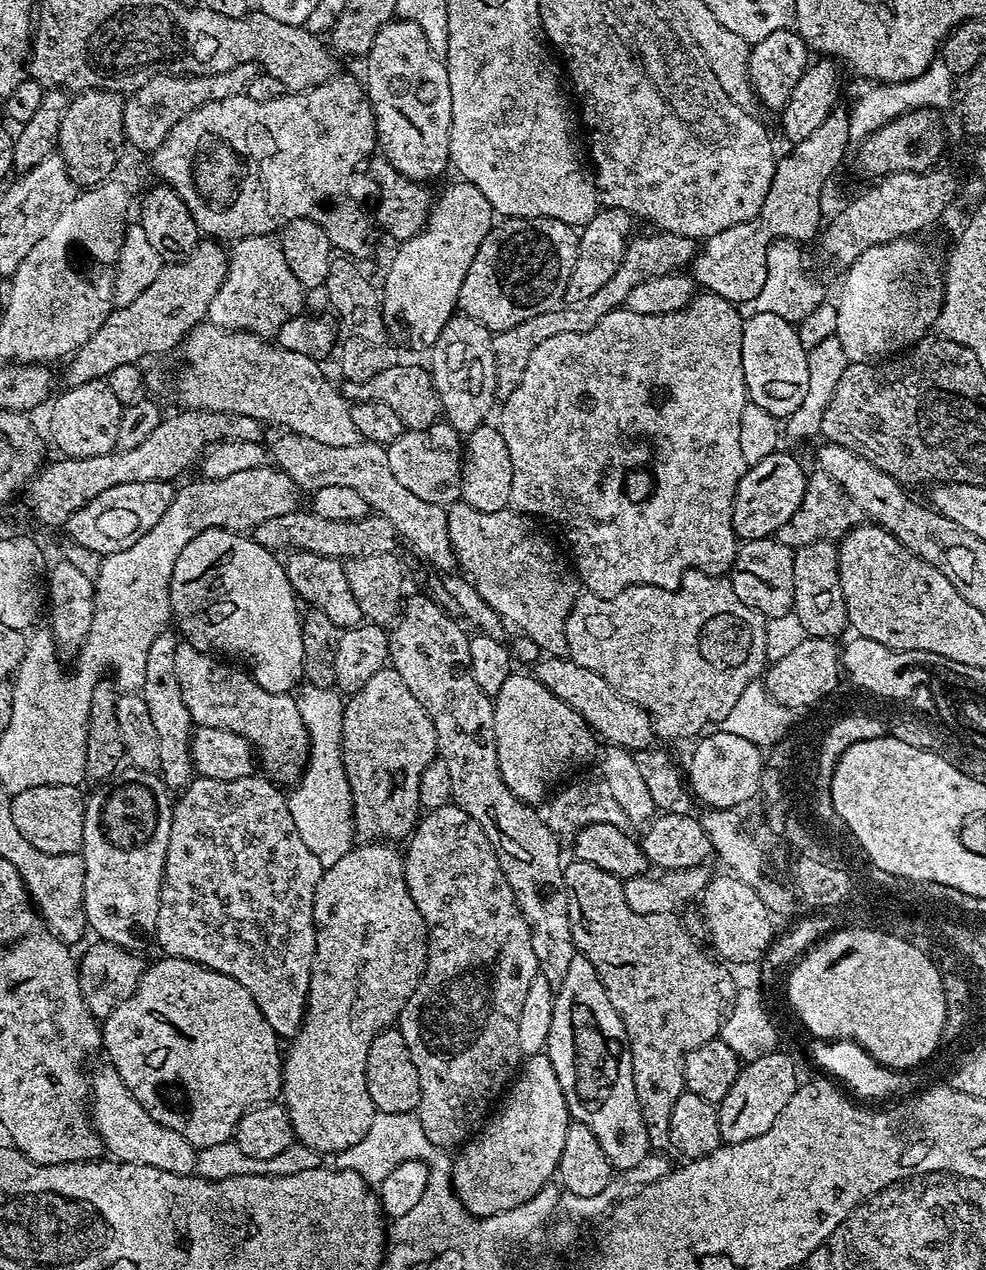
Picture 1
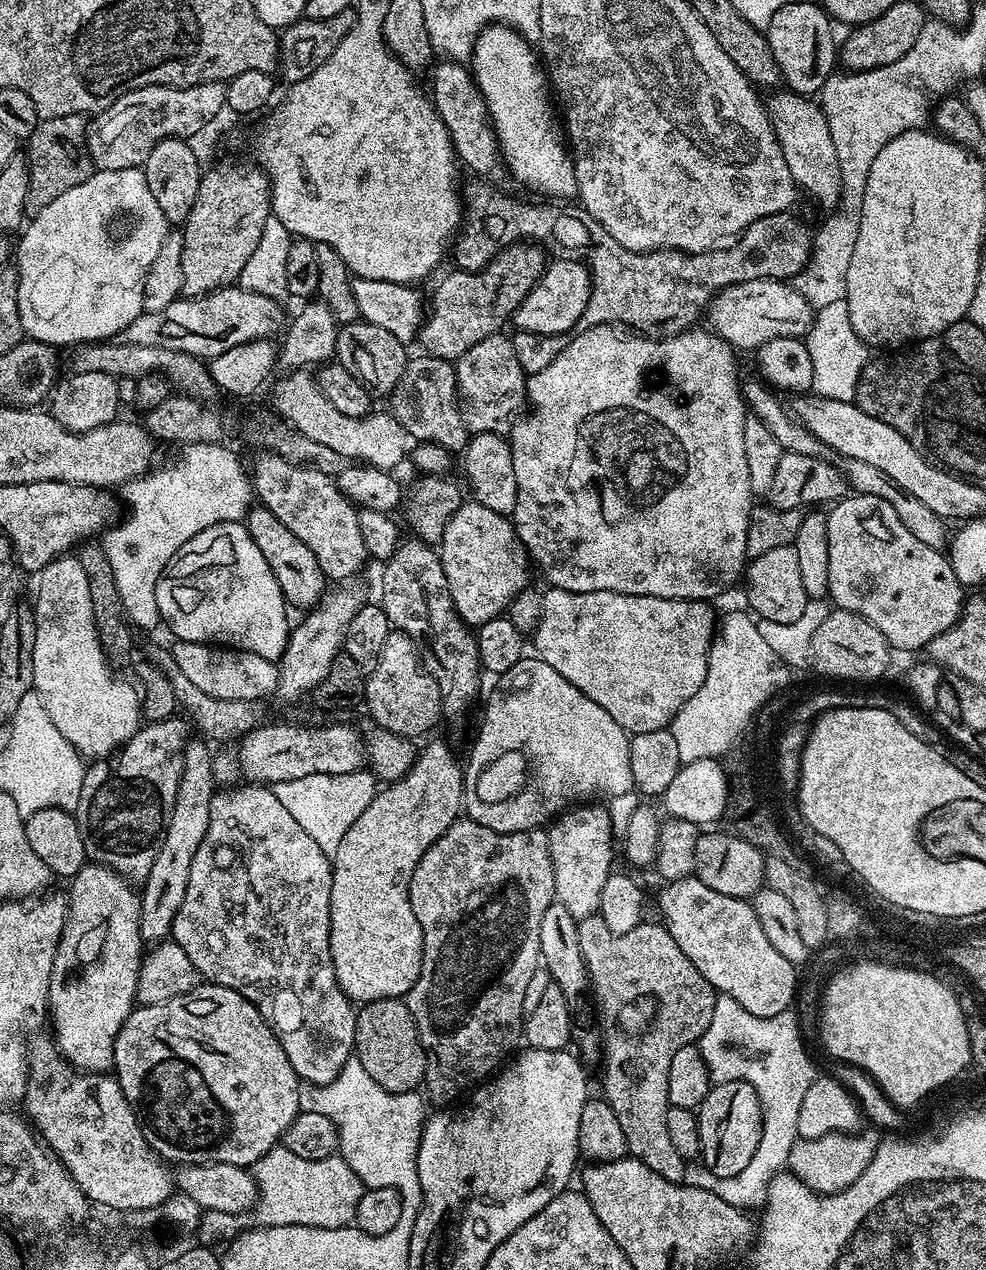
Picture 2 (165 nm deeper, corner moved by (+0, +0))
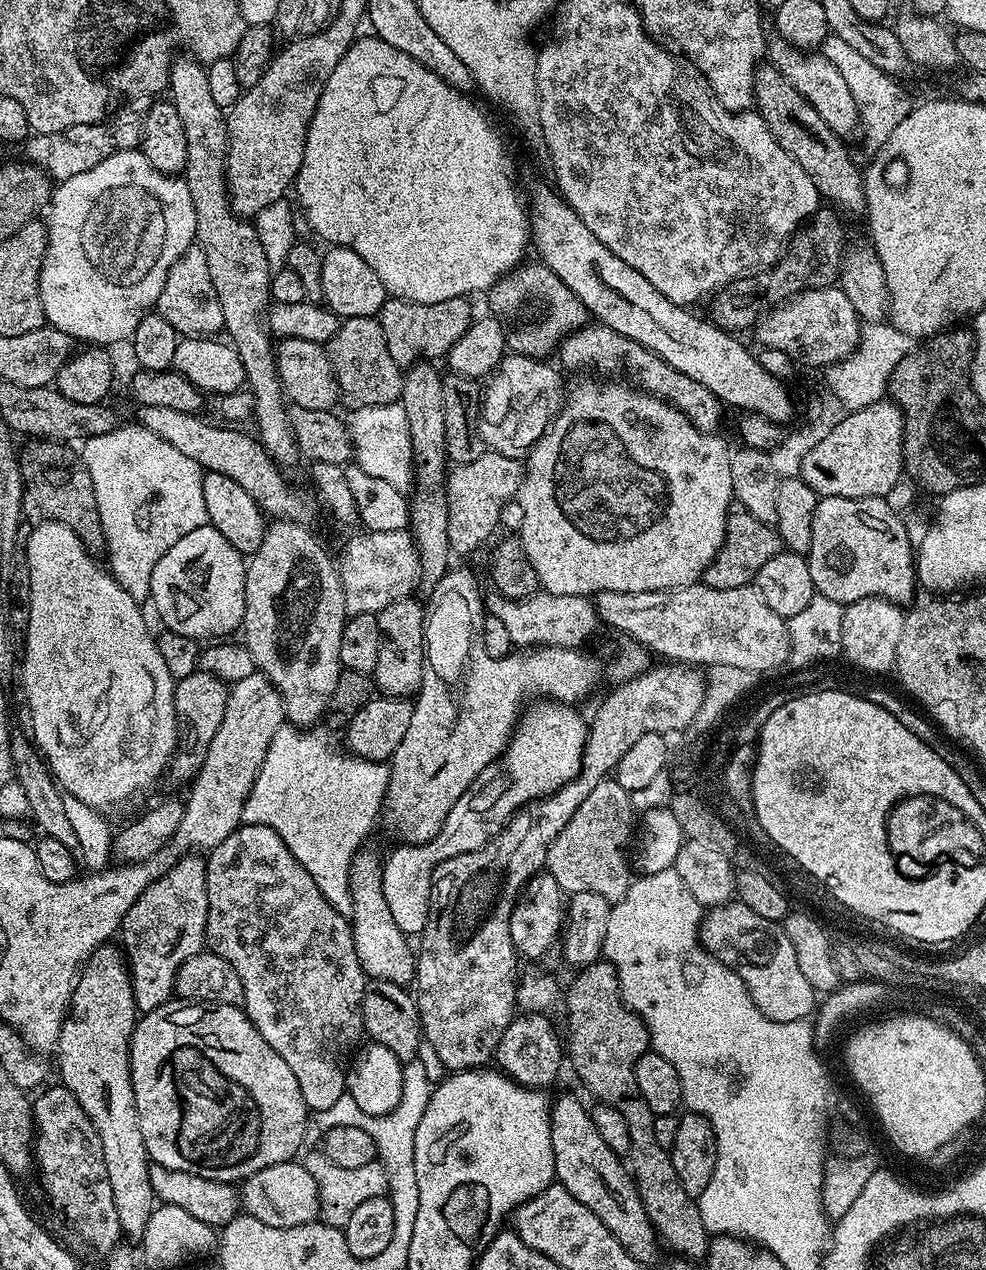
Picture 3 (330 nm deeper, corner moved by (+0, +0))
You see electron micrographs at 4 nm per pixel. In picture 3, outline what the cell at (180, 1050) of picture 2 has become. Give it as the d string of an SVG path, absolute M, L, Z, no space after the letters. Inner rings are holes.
M169 1002L154 1010L143 1013L136 1021L130 1045L130 1063L132 1065L132 1089L138 1114L138 1126L142 1130L142 1142L148 1151L148 1159L152 1164L161 1164L170 1170L182 1170L186 1174L198 1174L202 1178L210 1178L218 1182L243 1182L246 1177L253 1176L258 1170L266 1170L266 1166L281 1164L295 1157L295 1152L304 1144L304 1135L308 1132L308 1116L310 1109L302 1098L302 1090L298 1090L298 1078L294 1078L294 1070L282 1062L282 1054L258 1034L254 1022L244 1012L243 1007L235 1004L190 1004L187 1002Z

